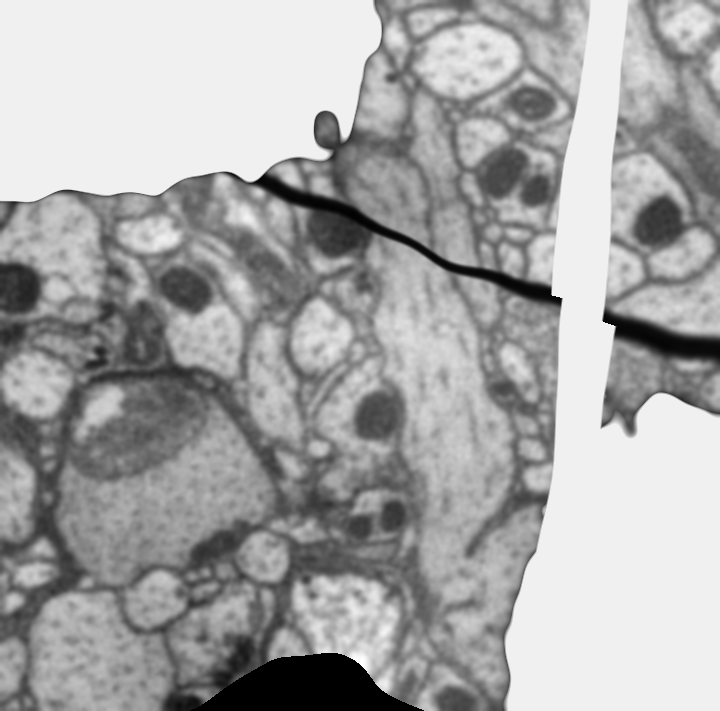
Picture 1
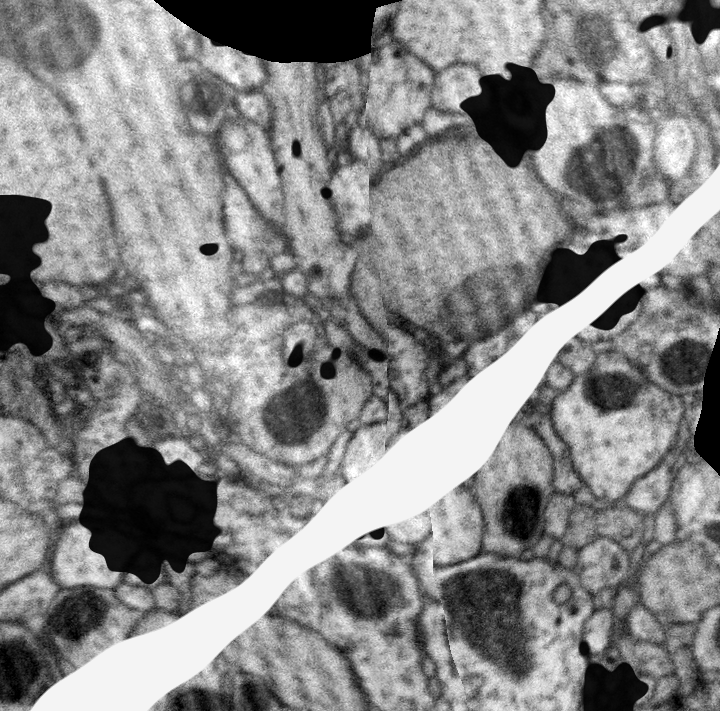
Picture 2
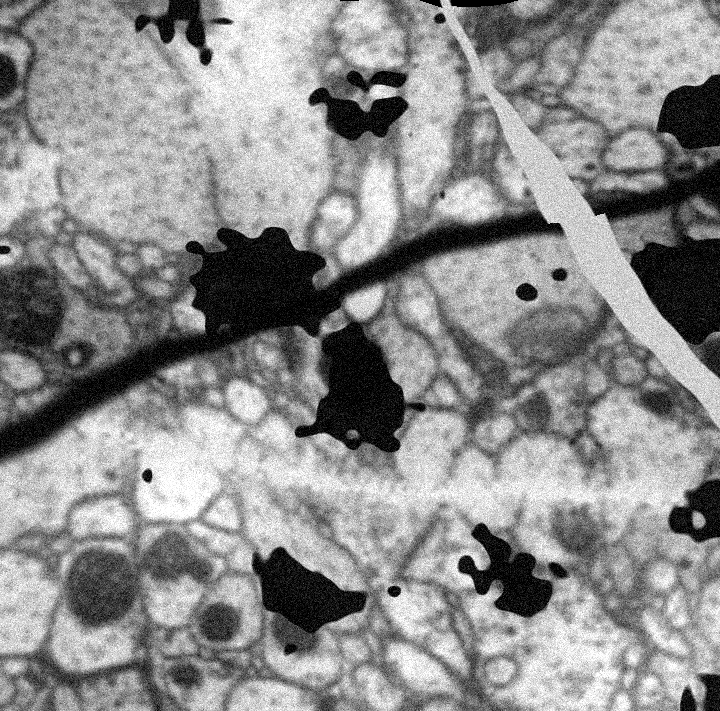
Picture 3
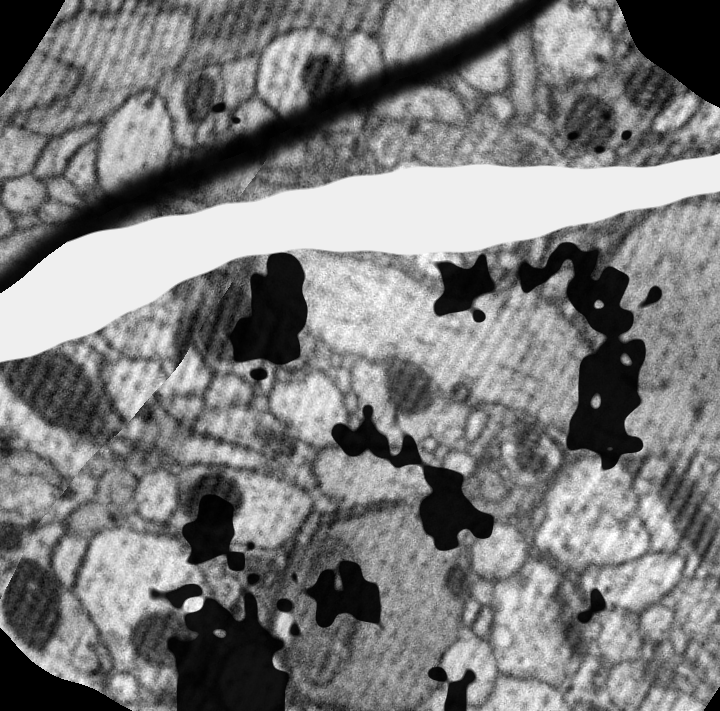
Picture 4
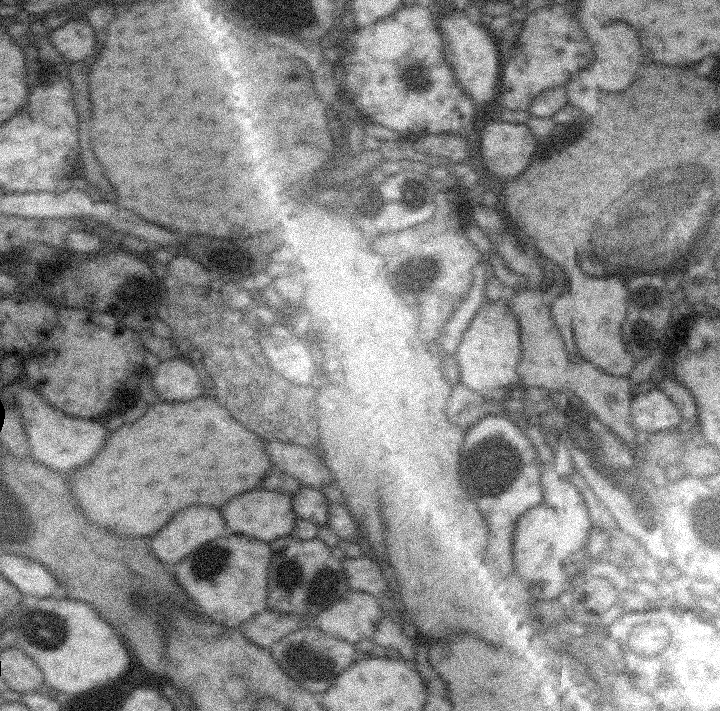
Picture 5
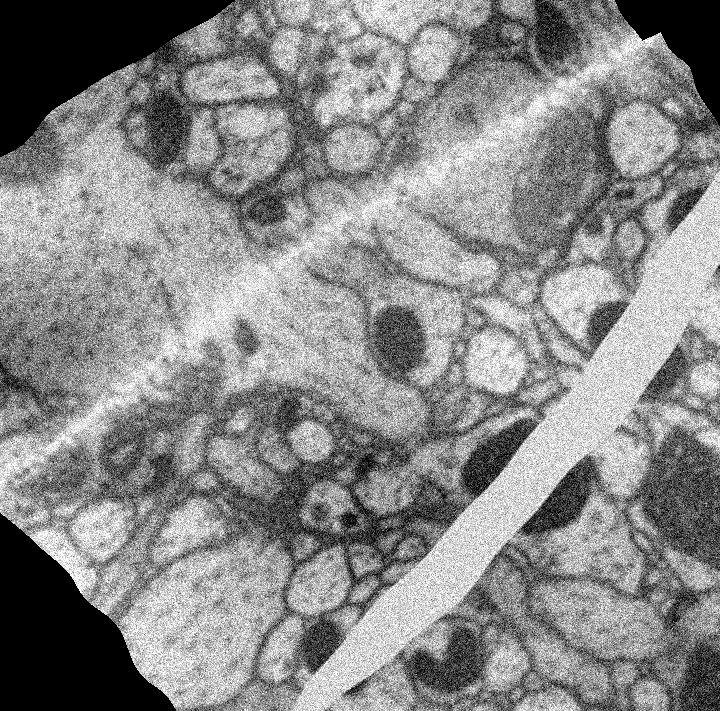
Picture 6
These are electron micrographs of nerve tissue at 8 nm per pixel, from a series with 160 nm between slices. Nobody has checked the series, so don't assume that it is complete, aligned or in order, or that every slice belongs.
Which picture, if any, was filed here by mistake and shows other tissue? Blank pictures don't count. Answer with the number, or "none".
none

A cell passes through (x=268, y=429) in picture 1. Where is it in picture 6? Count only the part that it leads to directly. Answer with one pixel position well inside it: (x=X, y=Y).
(x=421, y=249)

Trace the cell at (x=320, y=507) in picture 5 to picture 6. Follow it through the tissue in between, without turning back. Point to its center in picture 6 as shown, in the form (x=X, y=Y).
(x=365, y=560)

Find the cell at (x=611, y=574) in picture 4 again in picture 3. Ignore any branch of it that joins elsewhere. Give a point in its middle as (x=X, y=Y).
(x=370, y=38)

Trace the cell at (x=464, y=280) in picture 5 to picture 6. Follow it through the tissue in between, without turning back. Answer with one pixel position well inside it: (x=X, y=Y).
(x=416, y=323)

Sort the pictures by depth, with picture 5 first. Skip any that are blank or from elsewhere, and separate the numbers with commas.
5, 1, 4, 6, 2, 3

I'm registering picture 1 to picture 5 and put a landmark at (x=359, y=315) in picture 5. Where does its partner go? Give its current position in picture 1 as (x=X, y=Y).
(x=437, y=393)

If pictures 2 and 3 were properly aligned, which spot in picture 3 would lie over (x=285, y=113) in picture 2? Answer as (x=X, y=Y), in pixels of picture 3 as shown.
(x=429, y=102)

